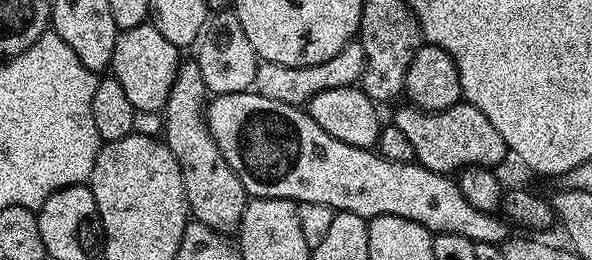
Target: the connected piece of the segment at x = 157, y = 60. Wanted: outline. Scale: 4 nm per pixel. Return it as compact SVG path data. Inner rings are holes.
M151 23L122 29L115 39L115 51L113 52L113 64L111 66L111 75L123 87L127 99L131 99L131 107L139 112L155 112L160 114L164 110L165 104L169 102L171 87L177 78L177 67L179 64L178 46L171 43L171 39L163 39L159 31Z

